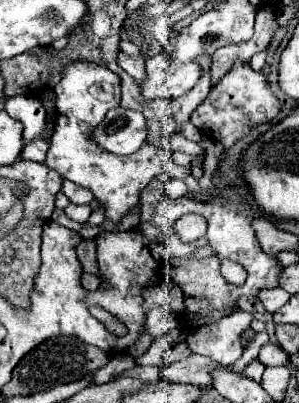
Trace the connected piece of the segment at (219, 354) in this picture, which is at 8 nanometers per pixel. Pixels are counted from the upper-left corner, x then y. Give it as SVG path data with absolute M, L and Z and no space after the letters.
M249 312L229 314L215 324L193 330L187 338L187 346L195 354L209 356L215 362L229 366L235 360L239 360L243 354L241 334L249 328L251 320L253 320L253 314Z

